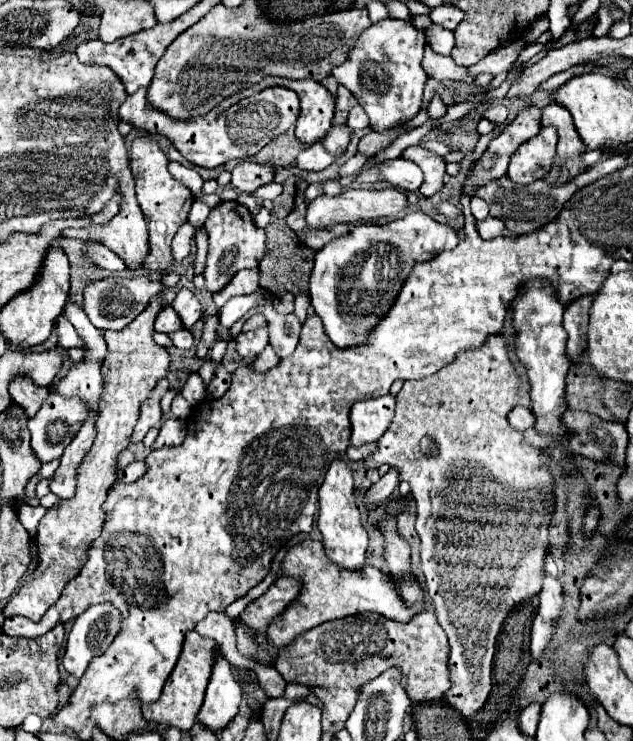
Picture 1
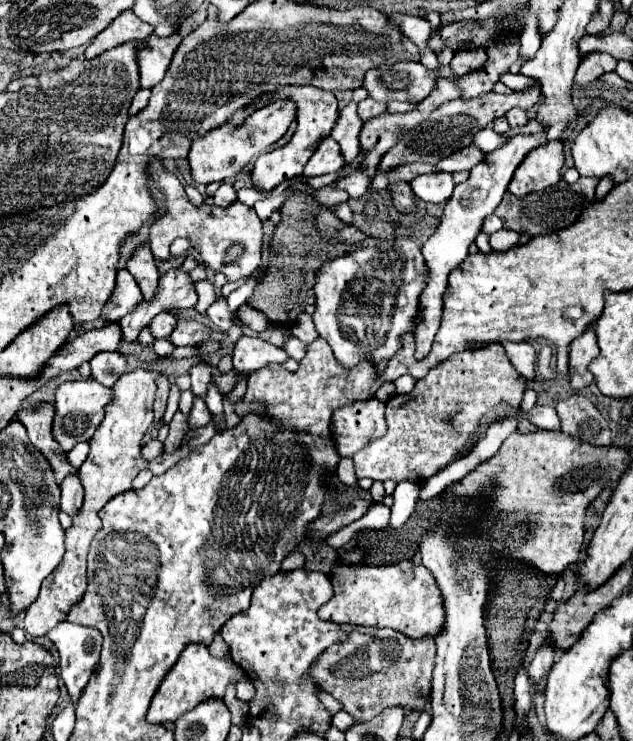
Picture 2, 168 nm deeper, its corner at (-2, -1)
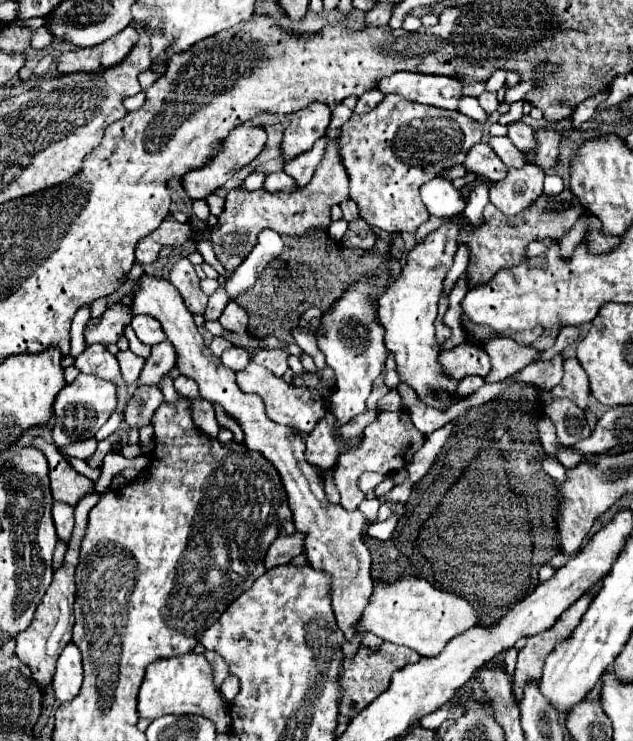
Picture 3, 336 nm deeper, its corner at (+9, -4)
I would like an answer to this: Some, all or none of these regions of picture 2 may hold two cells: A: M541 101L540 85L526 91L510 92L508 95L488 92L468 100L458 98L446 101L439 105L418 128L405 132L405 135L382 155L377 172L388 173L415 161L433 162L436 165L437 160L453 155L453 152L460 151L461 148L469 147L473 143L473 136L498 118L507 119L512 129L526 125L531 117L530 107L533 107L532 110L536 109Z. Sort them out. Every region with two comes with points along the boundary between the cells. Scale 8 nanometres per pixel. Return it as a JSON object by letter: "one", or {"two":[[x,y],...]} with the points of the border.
{"A":{"two":[[529,113],[523,108],[516,106],[505,117]]}}

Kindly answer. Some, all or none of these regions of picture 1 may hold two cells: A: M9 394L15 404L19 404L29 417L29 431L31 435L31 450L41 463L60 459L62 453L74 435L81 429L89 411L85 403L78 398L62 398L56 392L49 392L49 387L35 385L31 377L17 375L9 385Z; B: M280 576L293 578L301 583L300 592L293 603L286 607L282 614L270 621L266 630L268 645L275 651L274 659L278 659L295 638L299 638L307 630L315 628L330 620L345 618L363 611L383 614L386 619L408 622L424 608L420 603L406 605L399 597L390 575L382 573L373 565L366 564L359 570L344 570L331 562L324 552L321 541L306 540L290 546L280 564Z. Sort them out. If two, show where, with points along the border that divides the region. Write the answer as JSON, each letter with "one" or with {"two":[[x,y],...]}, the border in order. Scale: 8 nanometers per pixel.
{"A":{"two":[[51,393],[39,407],[29,419]]},"B":"one"}

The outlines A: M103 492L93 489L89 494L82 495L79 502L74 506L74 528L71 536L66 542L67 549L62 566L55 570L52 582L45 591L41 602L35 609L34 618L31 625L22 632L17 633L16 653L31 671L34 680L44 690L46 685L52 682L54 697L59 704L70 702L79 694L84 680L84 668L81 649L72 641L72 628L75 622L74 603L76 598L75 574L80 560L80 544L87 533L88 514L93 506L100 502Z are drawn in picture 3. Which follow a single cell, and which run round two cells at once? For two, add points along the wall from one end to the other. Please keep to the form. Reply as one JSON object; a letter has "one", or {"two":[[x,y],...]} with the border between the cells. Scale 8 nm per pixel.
{"A":{"two":[[71,641],[58,654],[51,681]]}}

